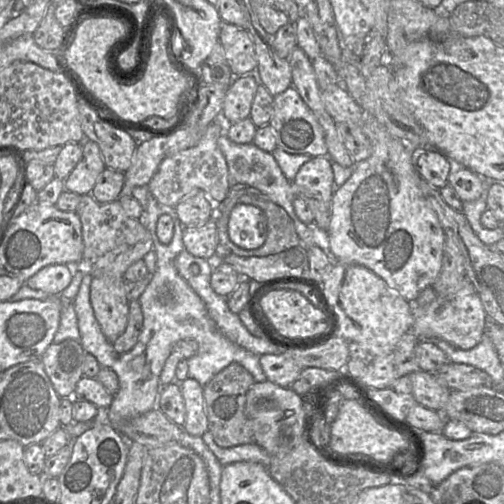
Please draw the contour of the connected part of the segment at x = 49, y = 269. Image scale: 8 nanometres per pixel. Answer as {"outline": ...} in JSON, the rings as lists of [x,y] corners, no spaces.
{"outline":[[[51,264],[32,275],[25,284],[53,296],[60,294],[71,283],[74,270],[66,264]]]}

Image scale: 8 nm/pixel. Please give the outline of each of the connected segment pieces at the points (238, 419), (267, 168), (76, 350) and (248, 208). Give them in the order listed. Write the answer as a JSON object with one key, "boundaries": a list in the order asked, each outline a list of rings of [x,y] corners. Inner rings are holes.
{"boundaries":[[[[231,364],[216,374],[203,388],[205,412],[208,419],[208,431],[216,445],[234,447],[254,444],[254,435],[250,421],[245,413],[246,394],[257,381],[253,375],[239,364]]],[[[224,133],[219,136],[217,143],[227,162],[231,186],[235,183],[241,183],[260,190],[270,200],[286,210],[294,222],[300,239],[310,245],[312,229],[297,217],[293,207],[293,200],[296,197],[293,191],[293,183],[285,177],[272,153],[261,150],[253,143],[240,144],[233,142]]],[[[67,339],[53,342],[41,356],[45,372],[61,398],[71,398],[76,384],[84,376],[86,354],[79,342]]],[[[216,203],[209,220],[215,220],[217,230],[225,214],[228,214],[228,235],[234,244],[246,250],[254,250],[264,244],[267,222],[260,208],[251,204],[239,204],[228,213],[226,209],[220,210],[219,203]]]]}

